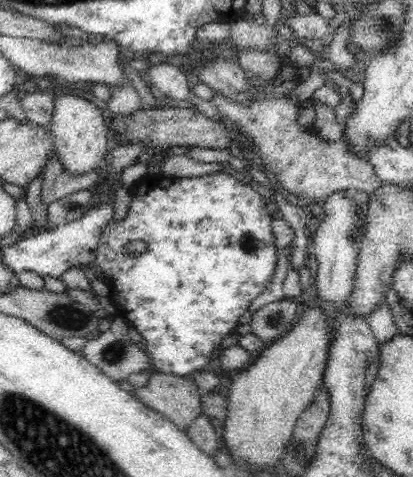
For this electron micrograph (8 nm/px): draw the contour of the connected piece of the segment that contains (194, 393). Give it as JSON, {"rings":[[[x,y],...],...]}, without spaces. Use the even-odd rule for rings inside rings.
{"rings":[[[152,374],[150,382],[134,389],[134,397],[167,418],[185,433],[200,413],[200,392],[191,377]]]}

